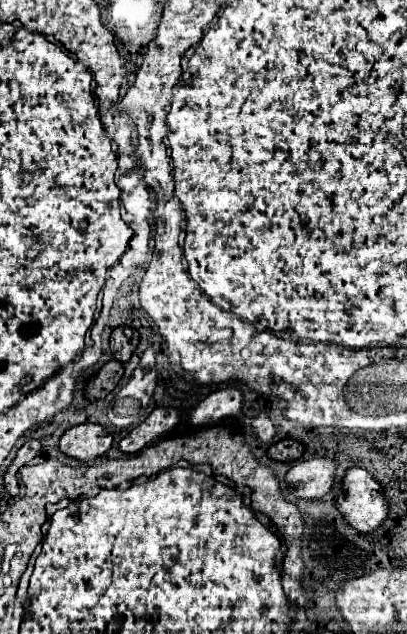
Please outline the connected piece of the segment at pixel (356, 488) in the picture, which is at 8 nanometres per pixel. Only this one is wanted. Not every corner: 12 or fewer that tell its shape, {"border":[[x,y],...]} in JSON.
{"border":[[364,468],[344,476],[336,500],[358,532],[388,518],[382,484]]}

